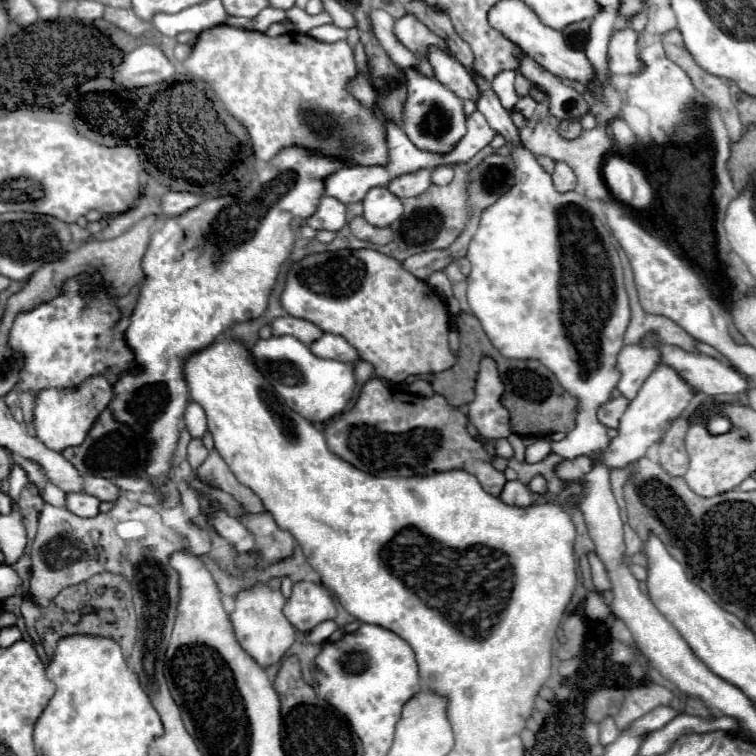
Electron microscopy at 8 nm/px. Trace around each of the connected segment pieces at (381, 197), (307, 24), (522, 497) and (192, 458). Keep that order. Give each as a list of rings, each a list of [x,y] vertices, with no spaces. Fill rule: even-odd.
[[[386,187],[370,189],[364,203],[364,219],[374,223],[374,227],[388,227],[402,215],[400,199]]]
[[[300,7],[288,9],[288,19],[296,25],[294,31],[298,31],[298,33],[308,33],[312,27],[322,25],[322,23],[328,21],[328,19],[316,19],[316,17],[310,17],[310,15],[308,15],[304,9],[300,9]]]
[[[508,481],[506,487],[502,489],[500,499],[508,505],[514,505],[514,507],[530,507],[534,503],[530,489],[520,481]]]
[[[192,439],[190,445],[188,445],[188,463],[190,463],[190,467],[196,471],[206,461],[206,457],[208,457],[208,451],[202,445],[202,441],[200,439]]]

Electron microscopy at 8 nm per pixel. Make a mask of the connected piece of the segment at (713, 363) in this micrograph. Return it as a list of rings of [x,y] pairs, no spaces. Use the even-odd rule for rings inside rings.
[[[660,345],[662,361],[674,367],[696,393],[706,395],[746,395],[748,381],[730,365],[708,355],[696,355],[672,345]]]

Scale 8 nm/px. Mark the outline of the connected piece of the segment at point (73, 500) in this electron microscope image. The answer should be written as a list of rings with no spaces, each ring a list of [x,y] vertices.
[[[68,493],[68,509],[80,517],[96,517],[100,513],[100,499],[88,493]]]

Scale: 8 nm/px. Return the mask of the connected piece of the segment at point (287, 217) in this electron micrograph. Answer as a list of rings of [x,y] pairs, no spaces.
[[[300,145],[286,147],[258,171],[258,177],[238,197],[226,195],[204,199],[194,209],[188,209],[178,217],[168,217],[152,233],[148,251],[142,259],[146,279],[126,329],[126,343],[134,351],[138,373],[120,377],[114,387],[116,397],[110,401],[110,409],[120,423],[128,425],[154,445],[148,455],[148,475],[154,485],[168,483],[166,471],[170,471],[170,455],[178,443],[180,421],[188,403],[188,387],[182,377],[184,359],[214,343],[214,339],[232,323],[264,315],[270,291],[276,285],[282,263],[292,253],[298,229],[316,211],[320,197],[324,195],[326,177],[344,165],[346,161],[334,155],[322,155]]]

